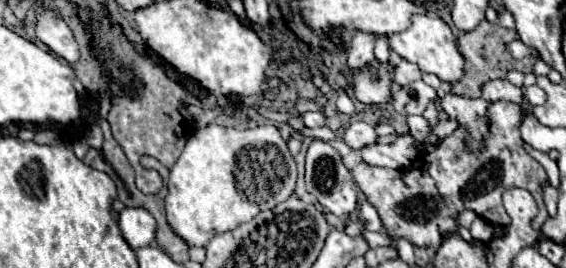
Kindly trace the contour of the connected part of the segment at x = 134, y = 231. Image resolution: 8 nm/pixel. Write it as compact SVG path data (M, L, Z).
M123 209L119 215L119 229L127 245L137 251L155 239L155 219L145 209Z

